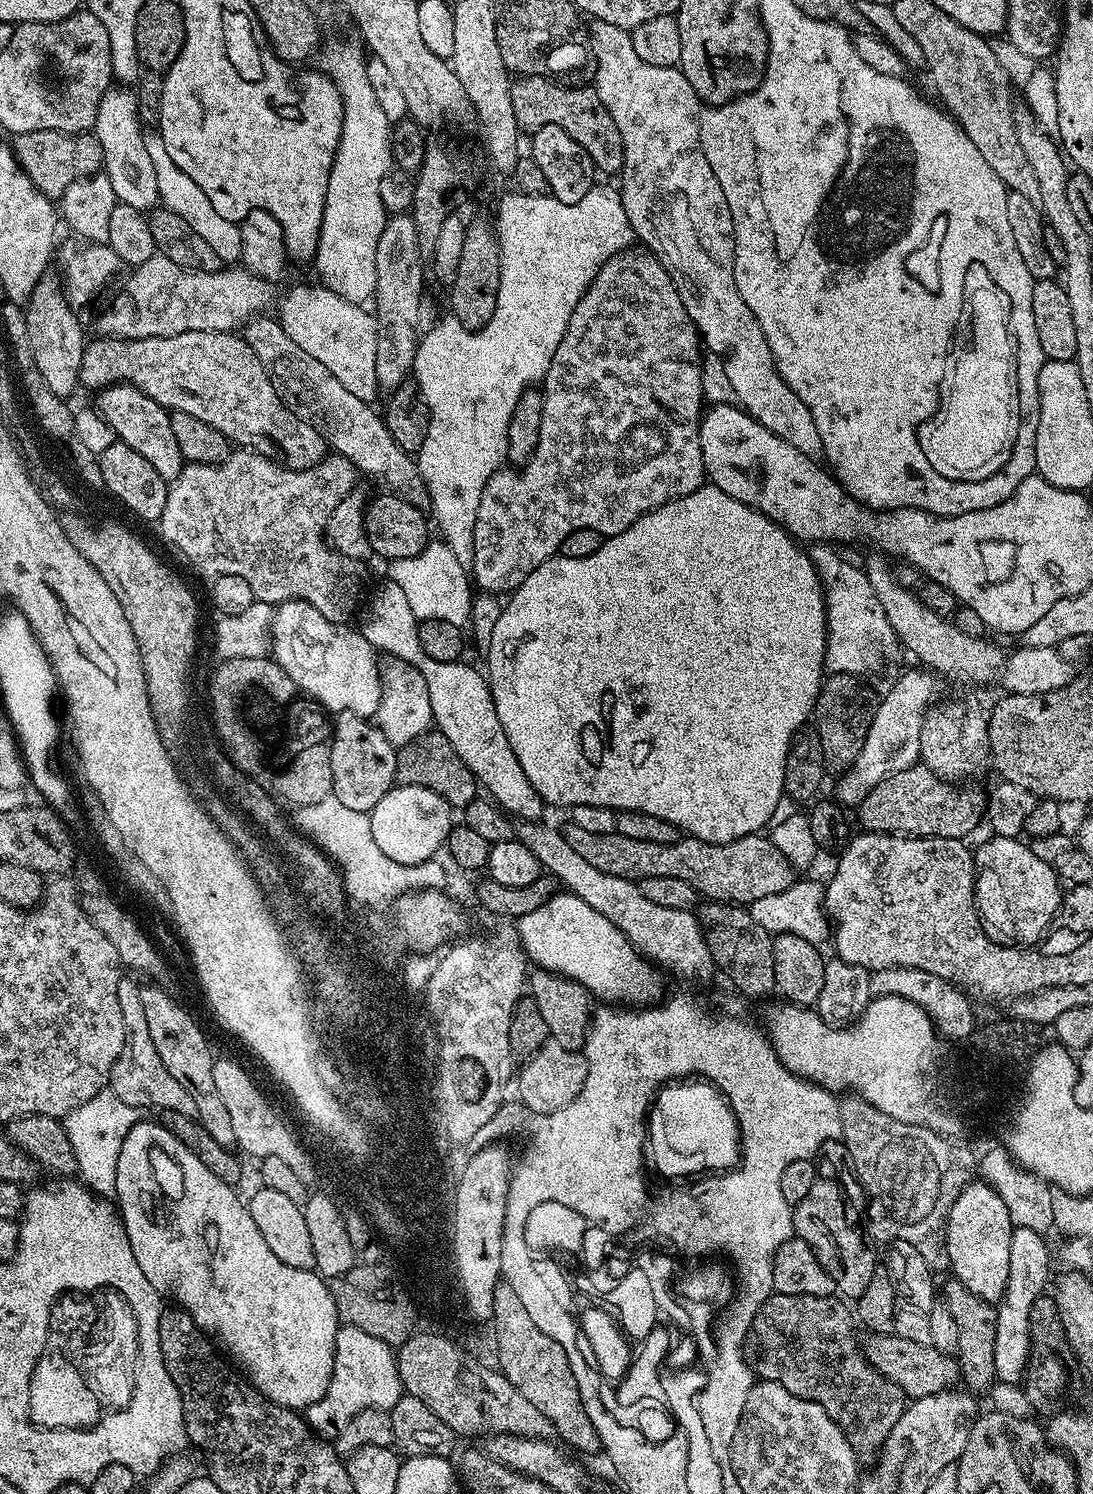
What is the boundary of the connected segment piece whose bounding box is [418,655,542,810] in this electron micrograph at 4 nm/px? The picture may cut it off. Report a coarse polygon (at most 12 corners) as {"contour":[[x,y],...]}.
{"contour":[[419,659],[435,731],[504,810],[541,807],[485,673]]}

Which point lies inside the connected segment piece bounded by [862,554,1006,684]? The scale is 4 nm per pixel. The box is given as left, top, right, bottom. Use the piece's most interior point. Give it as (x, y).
(934, 640)

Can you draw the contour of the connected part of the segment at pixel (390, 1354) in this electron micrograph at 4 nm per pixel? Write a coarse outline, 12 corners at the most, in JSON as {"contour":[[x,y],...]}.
{"contour":[[344,1324],[330,1386],[306,1410],[332,1438],[354,1414],[391,1410],[402,1385],[393,1345]]}

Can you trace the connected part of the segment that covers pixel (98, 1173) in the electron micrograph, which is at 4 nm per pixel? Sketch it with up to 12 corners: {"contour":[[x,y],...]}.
{"contour":[[111,1090],[62,1123],[79,1179],[115,1197],[118,1154],[141,1109]]}

